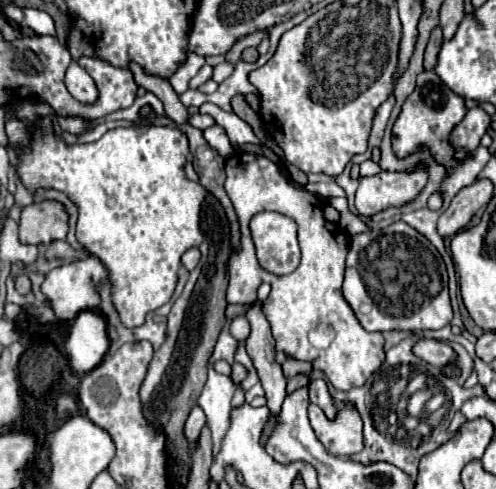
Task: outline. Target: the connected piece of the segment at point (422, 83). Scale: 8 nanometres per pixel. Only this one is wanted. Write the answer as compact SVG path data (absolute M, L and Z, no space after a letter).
M422 71L418 75L416 89L412 91L412 95L402 105L402 113L392 127L394 153L398 157L406 157L418 145L426 145L430 149L430 153L440 163L444 163L444 167L456 167L458 163L452 159L452 147L448 145L448 135L450 135L452 127L462 121L464 115L466 115L464 99L460 95L452 93L452 89L448 89L434 71Z

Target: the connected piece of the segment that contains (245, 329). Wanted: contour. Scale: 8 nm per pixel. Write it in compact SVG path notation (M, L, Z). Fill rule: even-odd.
M234 317L230 323L230 333L232 337L236 337L238 341L246 341L248 333L250 333L250 325L246 317Z

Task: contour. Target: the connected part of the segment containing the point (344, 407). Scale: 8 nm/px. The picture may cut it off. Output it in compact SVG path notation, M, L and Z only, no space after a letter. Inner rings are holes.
M342 401L334 419L328 419L318 405L310 403L308 419L328 453L350 457L364 449L360 413L356 413L356 405L352 405L352 401Z

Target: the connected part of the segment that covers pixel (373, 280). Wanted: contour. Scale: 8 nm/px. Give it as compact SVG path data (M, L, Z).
M404 221L352 237L342 293L366 331L426 331L450 325L448 273L436 247Z

